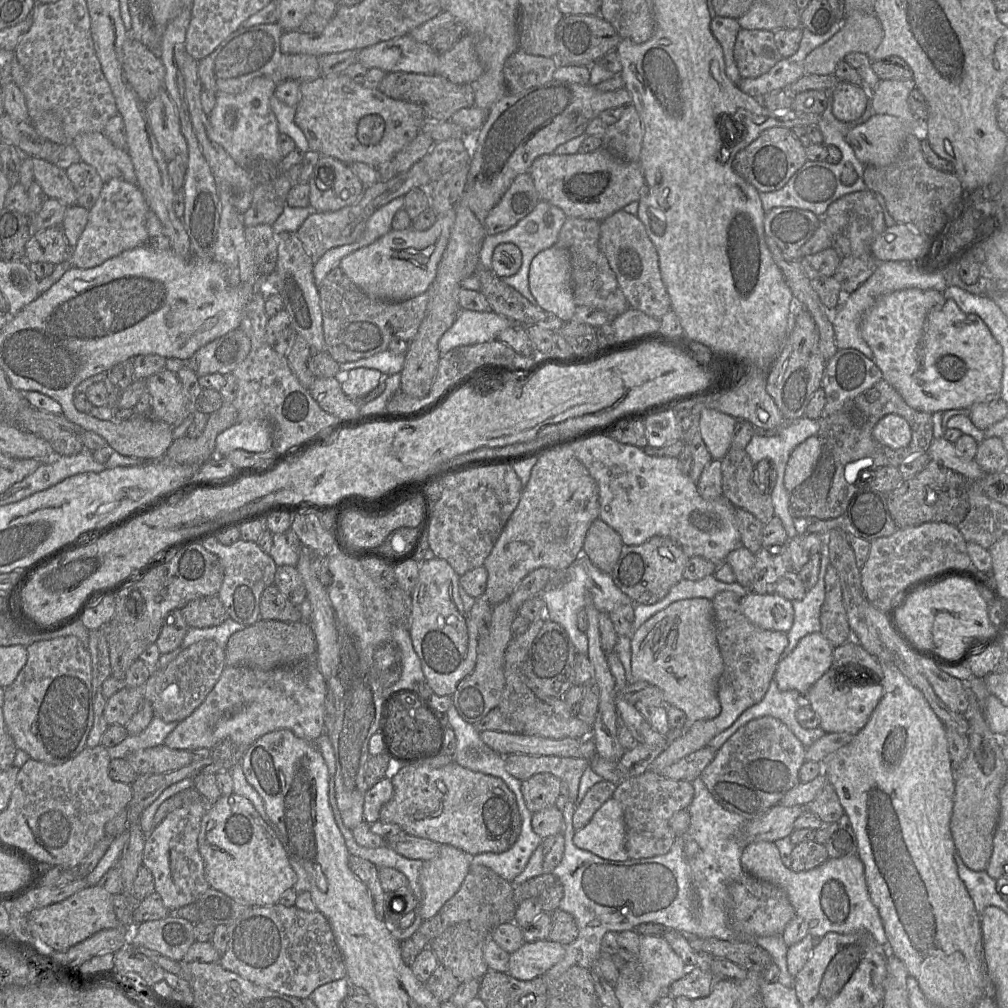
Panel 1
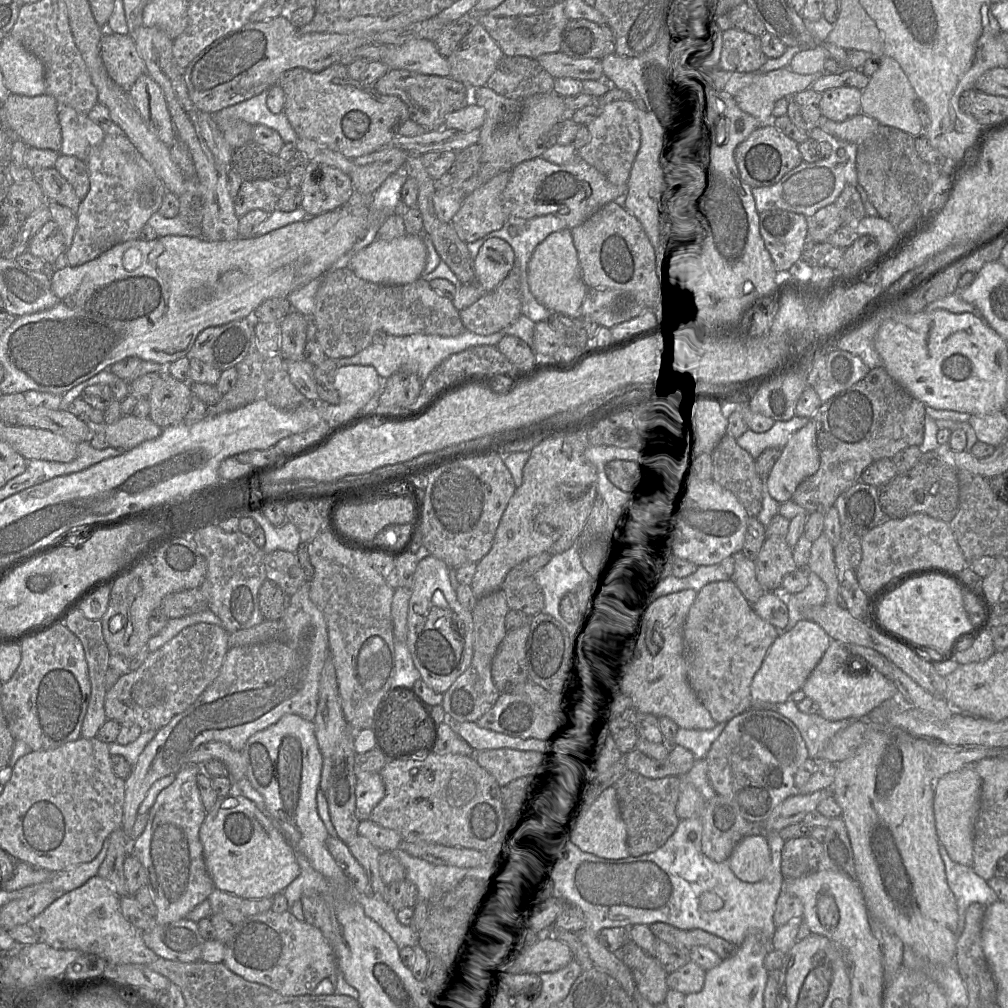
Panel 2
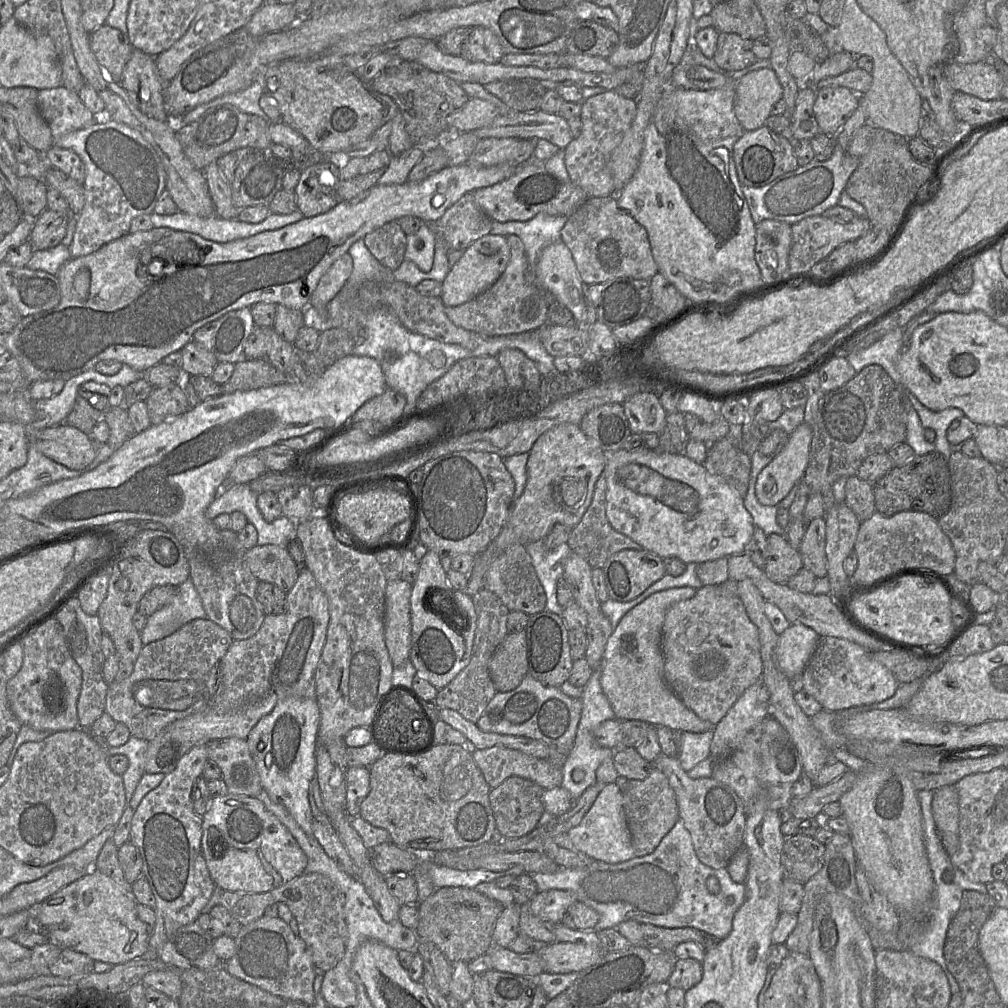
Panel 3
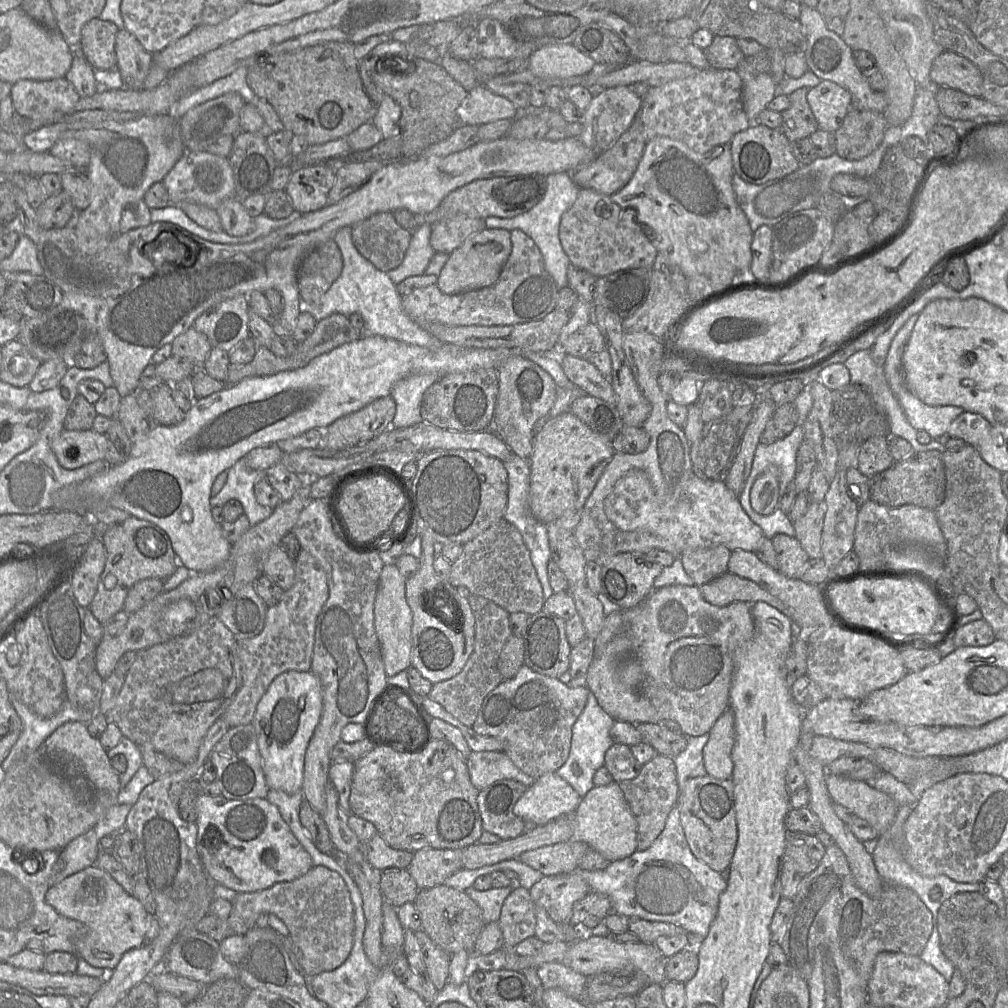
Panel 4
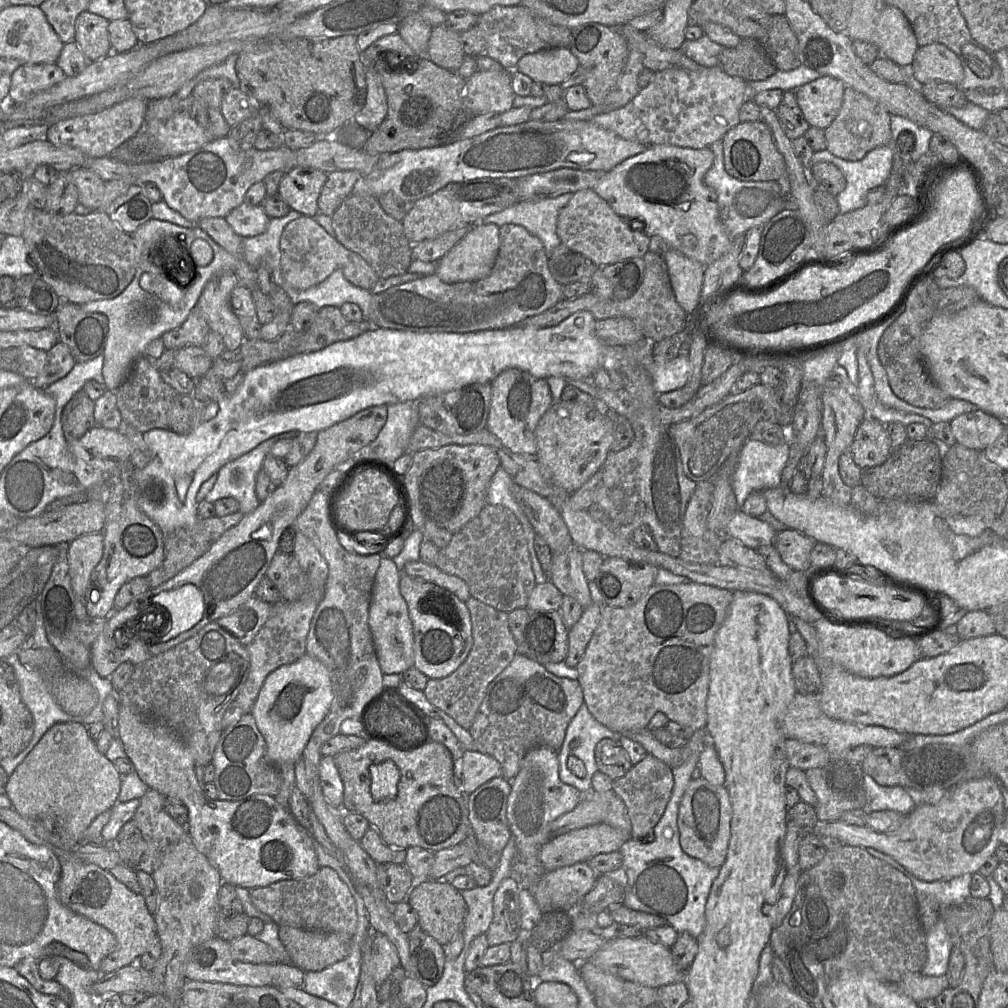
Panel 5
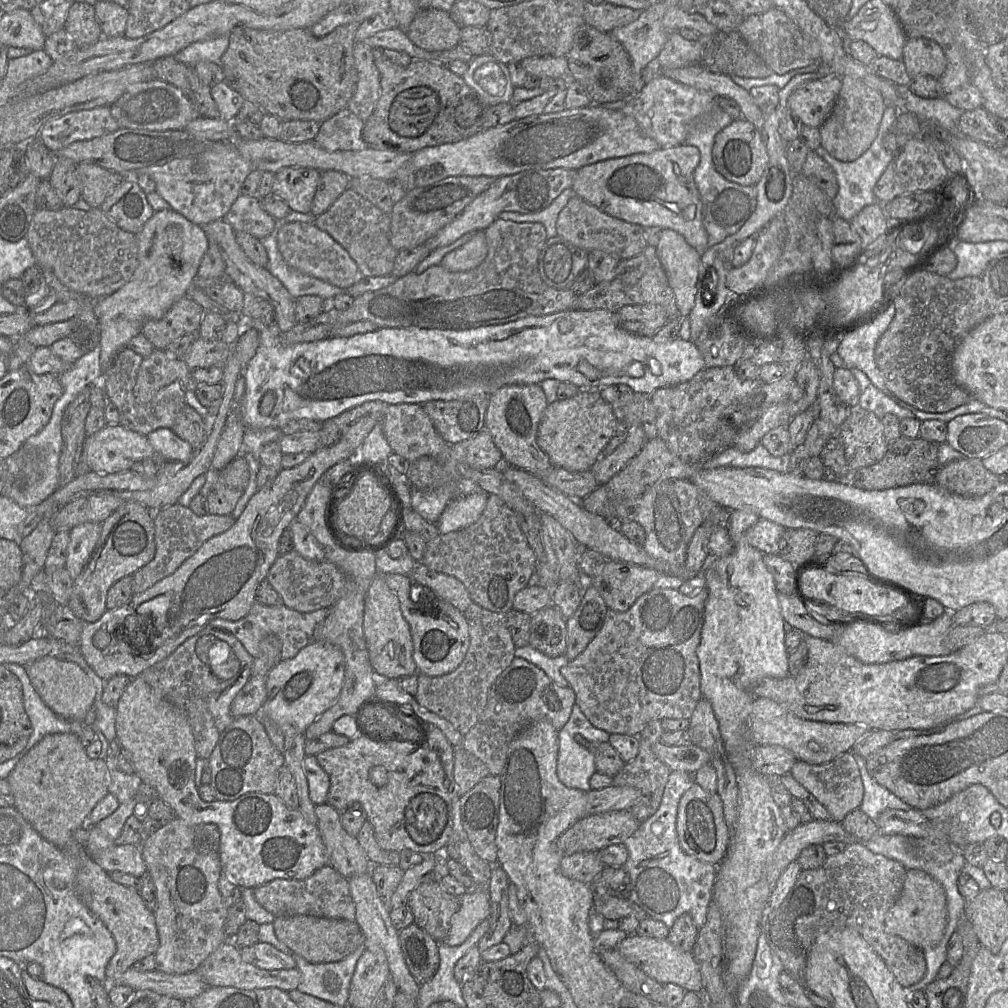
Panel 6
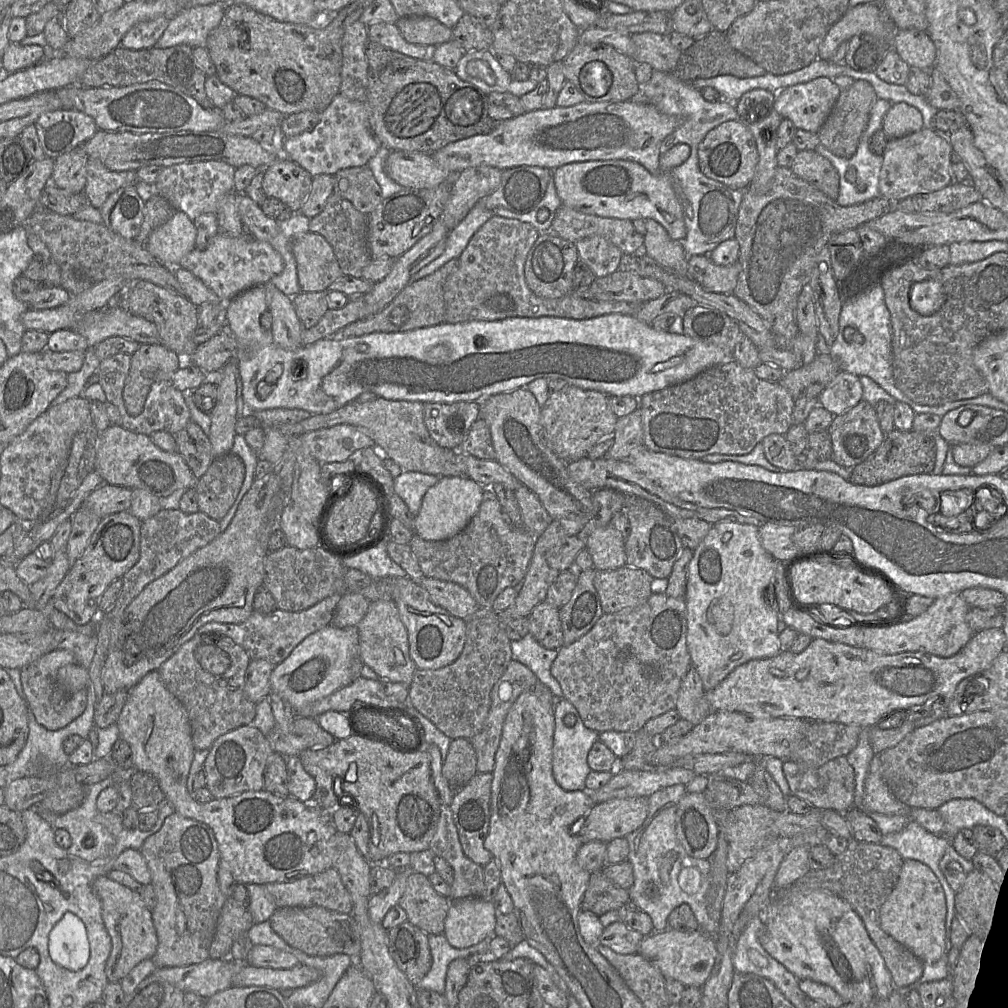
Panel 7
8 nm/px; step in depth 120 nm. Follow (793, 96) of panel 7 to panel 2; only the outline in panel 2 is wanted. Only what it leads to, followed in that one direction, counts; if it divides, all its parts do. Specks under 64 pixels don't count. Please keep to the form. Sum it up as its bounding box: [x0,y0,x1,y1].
[821,87,862,122]

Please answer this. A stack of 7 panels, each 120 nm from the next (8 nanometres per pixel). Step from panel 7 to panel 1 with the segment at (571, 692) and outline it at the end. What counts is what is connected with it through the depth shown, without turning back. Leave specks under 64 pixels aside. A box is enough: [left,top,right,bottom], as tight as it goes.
[649,591,788,774]

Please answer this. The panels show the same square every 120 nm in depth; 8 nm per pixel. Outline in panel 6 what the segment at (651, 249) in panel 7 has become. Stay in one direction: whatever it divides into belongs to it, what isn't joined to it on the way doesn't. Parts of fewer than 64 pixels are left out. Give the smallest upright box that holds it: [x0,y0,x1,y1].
[656,229,701,317]

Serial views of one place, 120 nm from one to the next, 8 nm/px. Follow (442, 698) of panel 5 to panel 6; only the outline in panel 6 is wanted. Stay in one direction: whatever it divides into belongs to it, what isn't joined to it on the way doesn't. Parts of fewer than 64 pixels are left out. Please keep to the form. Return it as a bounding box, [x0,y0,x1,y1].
[417,602,515,735]

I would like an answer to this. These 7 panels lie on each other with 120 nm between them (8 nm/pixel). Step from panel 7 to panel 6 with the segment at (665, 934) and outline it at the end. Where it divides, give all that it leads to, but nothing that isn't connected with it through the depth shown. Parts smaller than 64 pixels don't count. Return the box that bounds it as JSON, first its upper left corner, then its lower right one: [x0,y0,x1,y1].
[617,934,703,993]

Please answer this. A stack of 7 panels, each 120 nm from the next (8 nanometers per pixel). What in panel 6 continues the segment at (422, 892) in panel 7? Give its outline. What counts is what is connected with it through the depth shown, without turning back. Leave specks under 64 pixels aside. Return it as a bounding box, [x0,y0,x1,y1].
[406,880,460,941]

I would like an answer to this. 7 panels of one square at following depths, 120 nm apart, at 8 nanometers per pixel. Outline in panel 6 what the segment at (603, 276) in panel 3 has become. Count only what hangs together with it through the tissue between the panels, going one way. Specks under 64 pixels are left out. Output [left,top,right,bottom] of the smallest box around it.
[556,195,648,259]

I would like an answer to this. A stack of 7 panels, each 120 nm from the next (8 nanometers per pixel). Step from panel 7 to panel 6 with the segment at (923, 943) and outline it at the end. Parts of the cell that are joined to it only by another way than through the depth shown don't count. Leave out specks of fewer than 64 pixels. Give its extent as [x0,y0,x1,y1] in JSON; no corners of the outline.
[885,870,947,951]

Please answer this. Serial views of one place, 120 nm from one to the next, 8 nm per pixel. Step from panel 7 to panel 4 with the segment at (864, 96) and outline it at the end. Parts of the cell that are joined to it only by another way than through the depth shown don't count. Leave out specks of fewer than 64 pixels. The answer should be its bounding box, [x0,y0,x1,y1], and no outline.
[834,103,888,160]

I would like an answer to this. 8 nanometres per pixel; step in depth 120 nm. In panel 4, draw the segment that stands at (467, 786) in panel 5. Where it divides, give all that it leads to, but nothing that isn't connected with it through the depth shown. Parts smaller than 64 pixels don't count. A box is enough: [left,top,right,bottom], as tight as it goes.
[467,751,535,791]

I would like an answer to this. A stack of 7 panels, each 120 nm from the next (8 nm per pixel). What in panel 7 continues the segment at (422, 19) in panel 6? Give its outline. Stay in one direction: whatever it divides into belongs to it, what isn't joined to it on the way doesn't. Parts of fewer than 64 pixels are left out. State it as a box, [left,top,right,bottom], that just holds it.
[396,16,453,45]

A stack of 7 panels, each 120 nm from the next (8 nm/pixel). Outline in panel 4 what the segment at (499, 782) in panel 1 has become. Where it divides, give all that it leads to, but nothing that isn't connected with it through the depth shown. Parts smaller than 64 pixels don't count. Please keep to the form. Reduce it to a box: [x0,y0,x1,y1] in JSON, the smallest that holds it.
[349,739,483,852]

